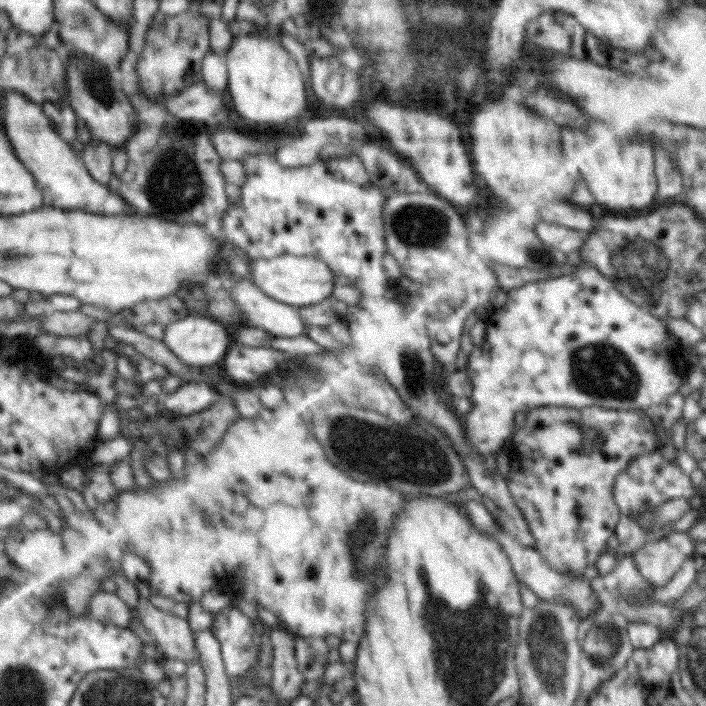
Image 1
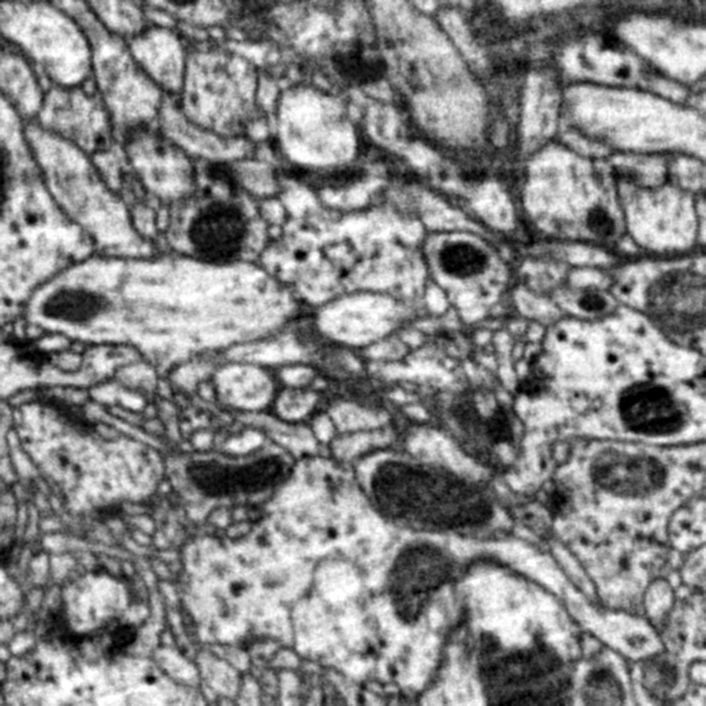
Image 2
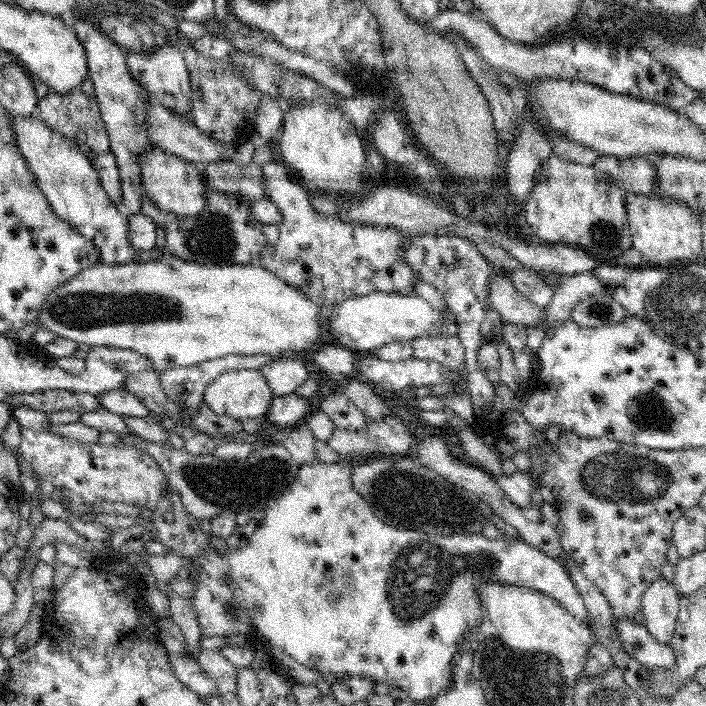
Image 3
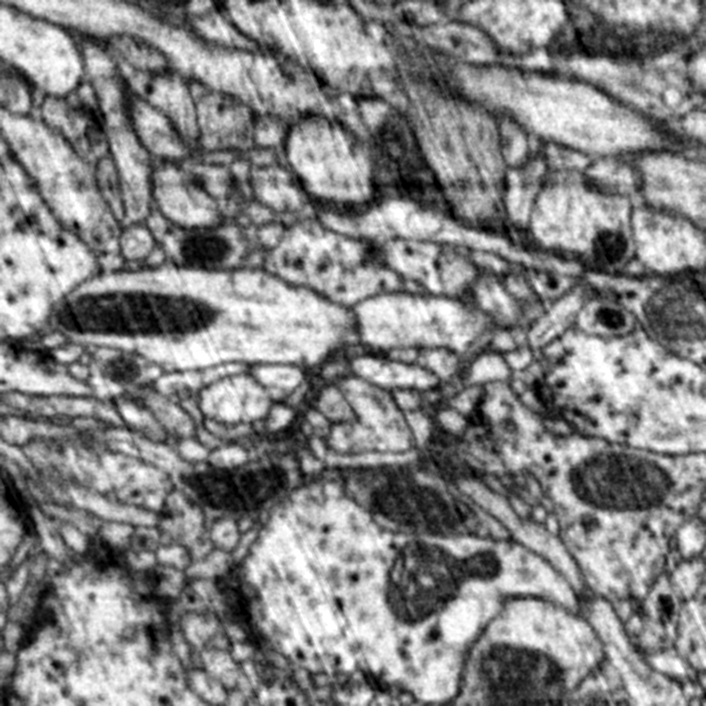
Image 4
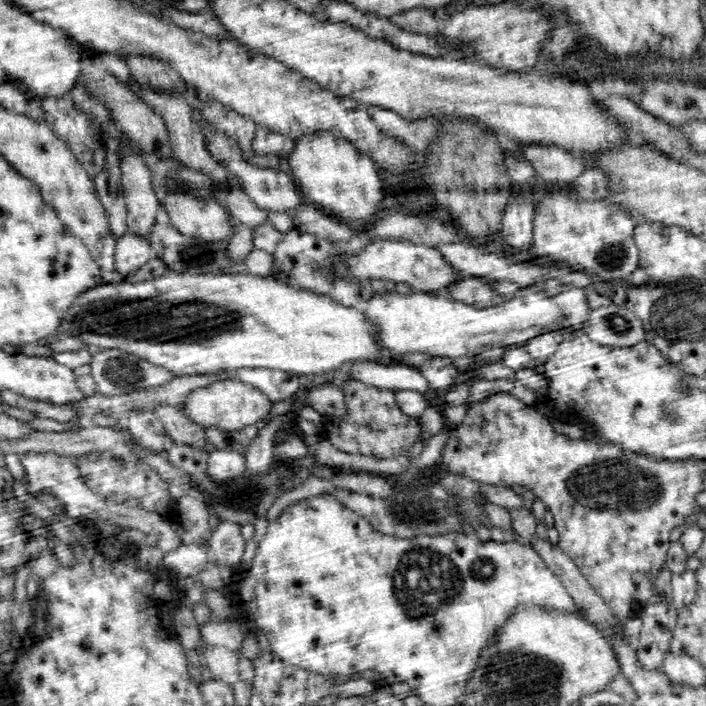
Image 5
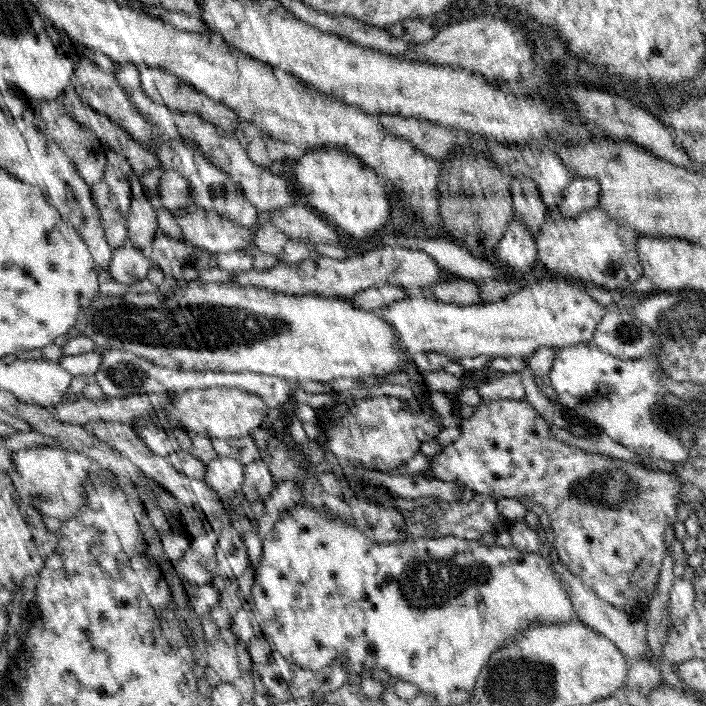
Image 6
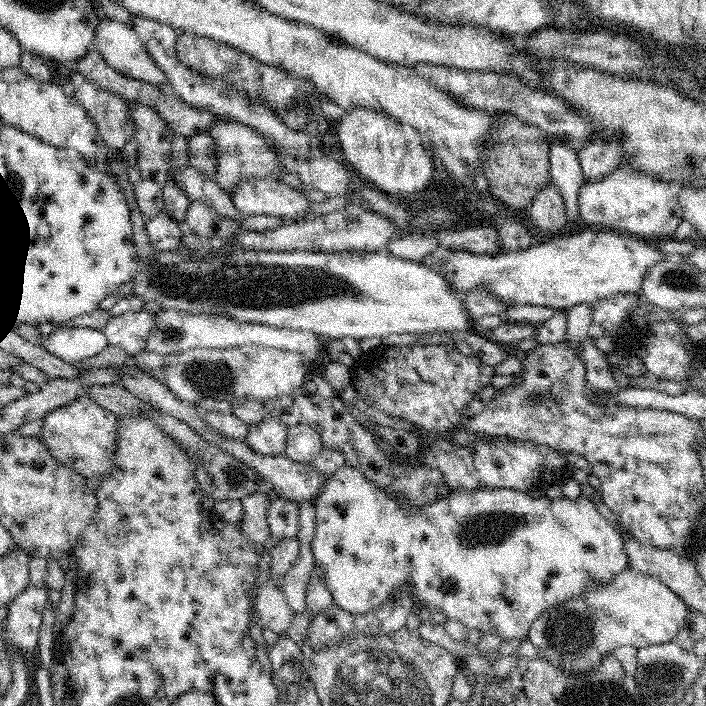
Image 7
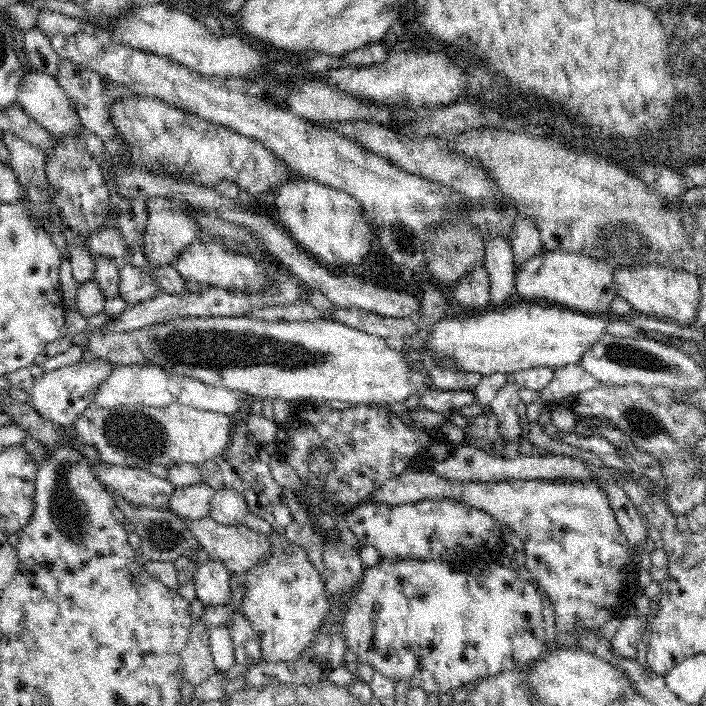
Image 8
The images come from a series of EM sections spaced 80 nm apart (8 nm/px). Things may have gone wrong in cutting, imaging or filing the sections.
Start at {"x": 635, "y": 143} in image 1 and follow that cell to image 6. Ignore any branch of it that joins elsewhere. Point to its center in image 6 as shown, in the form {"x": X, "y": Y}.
{"x": 677, "y": 264}

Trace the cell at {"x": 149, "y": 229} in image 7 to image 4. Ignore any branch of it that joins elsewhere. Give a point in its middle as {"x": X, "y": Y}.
{"x": 137, "y": 242}

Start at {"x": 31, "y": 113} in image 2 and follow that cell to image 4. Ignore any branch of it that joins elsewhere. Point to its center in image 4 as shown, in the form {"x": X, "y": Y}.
{"x": 13, "y": 93}

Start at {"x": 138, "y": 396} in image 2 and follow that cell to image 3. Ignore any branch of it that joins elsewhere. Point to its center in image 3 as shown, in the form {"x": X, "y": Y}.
{"x": 122, "y": 403}

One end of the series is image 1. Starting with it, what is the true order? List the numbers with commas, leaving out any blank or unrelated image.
1, 2, 3, 4, 5, 6, 7, 8

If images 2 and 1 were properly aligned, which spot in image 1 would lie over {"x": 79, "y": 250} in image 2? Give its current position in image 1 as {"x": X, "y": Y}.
{"x": 30, "y": 204}

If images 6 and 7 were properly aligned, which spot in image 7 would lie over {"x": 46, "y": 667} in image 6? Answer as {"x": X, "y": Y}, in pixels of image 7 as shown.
{"x": 97, "y": 626}

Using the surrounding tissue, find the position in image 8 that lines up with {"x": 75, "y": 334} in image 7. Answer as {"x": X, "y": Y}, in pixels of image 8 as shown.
{"x": 3, "y": 386}

